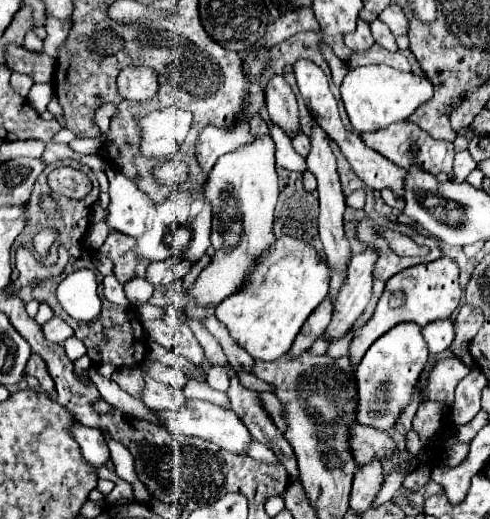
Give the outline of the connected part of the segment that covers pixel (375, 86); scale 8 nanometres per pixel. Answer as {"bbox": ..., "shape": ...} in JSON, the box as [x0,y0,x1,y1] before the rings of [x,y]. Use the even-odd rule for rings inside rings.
{"bbox":[339,65,433,133],"shape":[[[367,65],[349,71],[339,91],[353,129],[357,133],[367,133],[383,129],[397,121],[405,121],[419,105],[431,99],[433,85],[421,75],[403,73],[387,65]]]}

